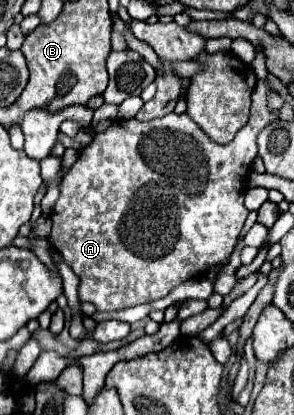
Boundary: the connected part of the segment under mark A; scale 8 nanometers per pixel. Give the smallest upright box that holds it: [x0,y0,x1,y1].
[48,81,278,311]

